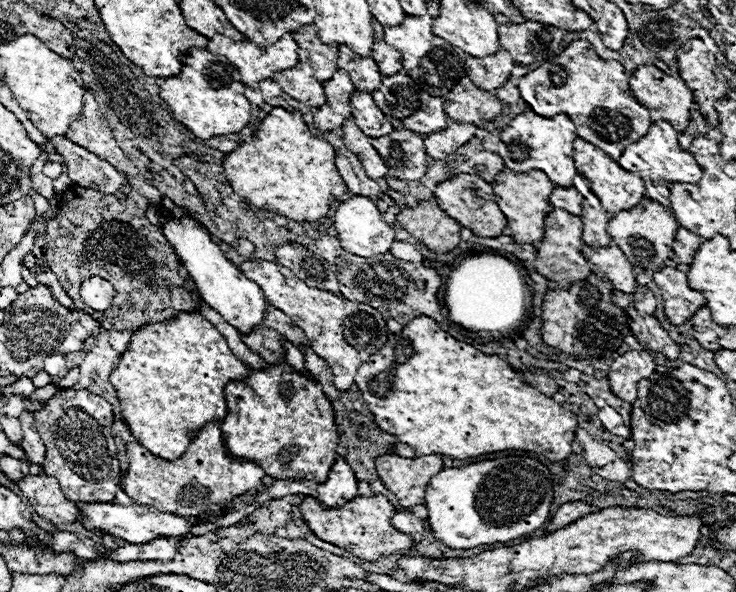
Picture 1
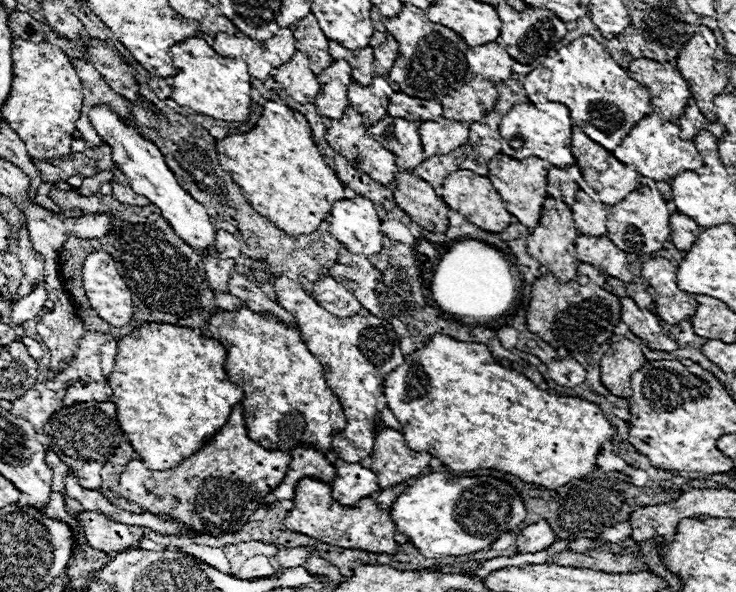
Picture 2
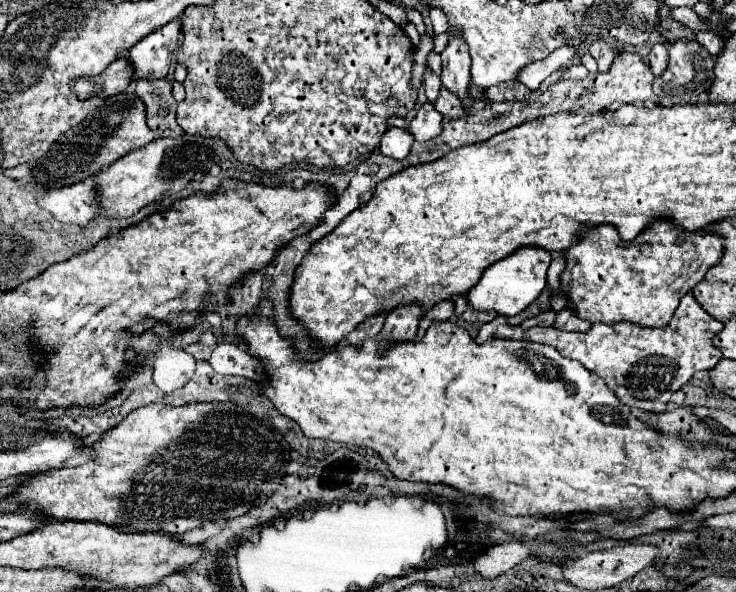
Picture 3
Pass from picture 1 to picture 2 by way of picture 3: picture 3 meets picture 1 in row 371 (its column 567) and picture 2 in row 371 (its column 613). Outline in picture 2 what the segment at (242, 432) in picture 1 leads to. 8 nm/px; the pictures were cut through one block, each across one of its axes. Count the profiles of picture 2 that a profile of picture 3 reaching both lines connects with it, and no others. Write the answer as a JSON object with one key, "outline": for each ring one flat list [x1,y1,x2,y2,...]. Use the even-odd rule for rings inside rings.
{"outline":[[242,308,214,314,202,334,218,340,228,352,226,374,244,390,242,410,250,440,278,452,292,452,302,444,318,448,326,456,332,452,332,436,342,430,346,418,338,398,326,386,322,364,306,348,296,326]]}

